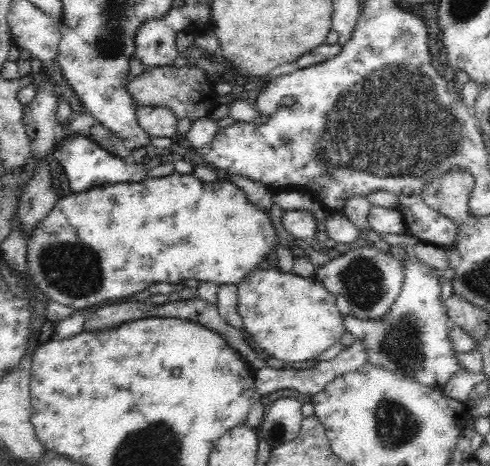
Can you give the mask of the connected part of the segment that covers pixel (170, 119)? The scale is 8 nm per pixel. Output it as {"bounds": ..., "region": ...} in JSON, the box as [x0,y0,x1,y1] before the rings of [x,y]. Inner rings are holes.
{"bounds":[136,106,178,137],"region":[[[139,106],[136,120],[143,131],[153,137],[169,137],[177,134],[178,117],[165,107]]]}

